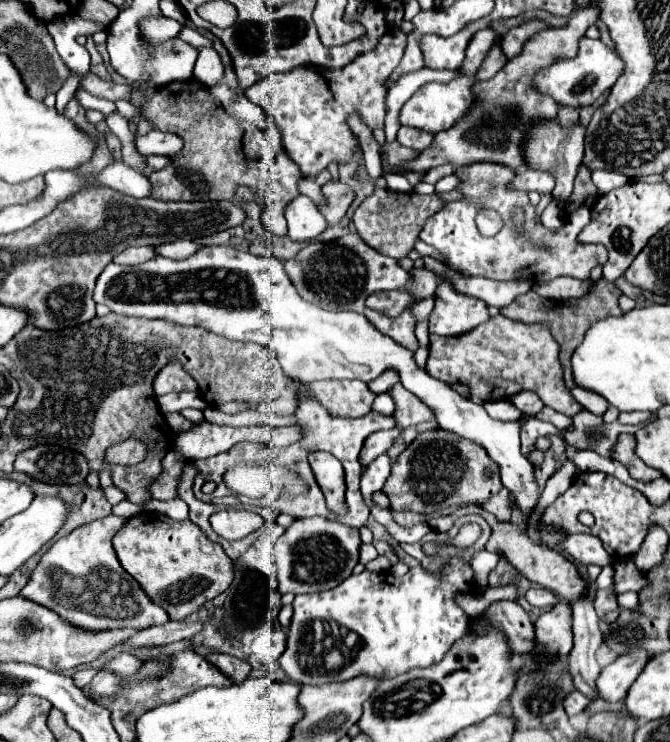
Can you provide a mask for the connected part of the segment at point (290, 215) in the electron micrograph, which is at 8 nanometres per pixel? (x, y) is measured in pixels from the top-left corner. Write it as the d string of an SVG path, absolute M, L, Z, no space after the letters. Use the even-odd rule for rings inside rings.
M297 196L289 202L285 208L285 218L289 224L289 238L295 242L311 242L329 228L319 208L307 196Z

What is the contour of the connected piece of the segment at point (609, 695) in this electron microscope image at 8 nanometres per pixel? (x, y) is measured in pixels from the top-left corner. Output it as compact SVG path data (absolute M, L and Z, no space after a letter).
M627 652L625 656L619 656L615 662L605 666L597 678L599 696L609 702L623 700L649 658L651 656L647 652Z

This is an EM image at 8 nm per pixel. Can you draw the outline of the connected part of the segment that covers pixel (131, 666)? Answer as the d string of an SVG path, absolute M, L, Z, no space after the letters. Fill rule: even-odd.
M119 654L117 658L113 658L107 666L105 666L105 670L111 670L111 672L115 672L117 676L131 676L133 672L137 672L137 668L141 668L141 660L139 658L135 658L133 654Z

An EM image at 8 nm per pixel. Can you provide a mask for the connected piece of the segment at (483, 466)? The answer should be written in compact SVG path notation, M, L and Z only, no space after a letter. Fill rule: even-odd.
M441 428L419 434L391 468L391 476L383 486L383 494L391 500L393 510L413 510L431 514L455 504L481 504L501 490L499 468L489 454L471 440ZM455 442L455 448L453 448Z

